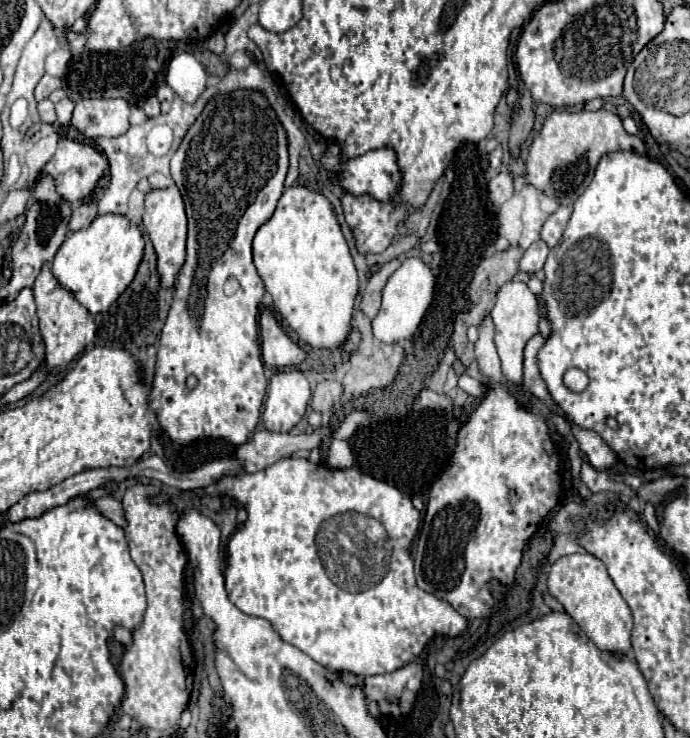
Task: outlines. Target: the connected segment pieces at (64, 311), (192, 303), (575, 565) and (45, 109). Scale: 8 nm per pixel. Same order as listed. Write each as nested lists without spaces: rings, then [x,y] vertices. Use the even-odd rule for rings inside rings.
[[[43,266],[43,272],[37,276],[33,284],[33,298],[37,304],[39,316],[39,332],[45,344],[45,360],[43,368],[47,374],[59,374],[71,360],[75,360],[89,342],[95,338],[95,322],[91,314],[71,296],[71,292],[63,290],[55,276],[51,274],[49,266]]]
[[[235,90],[211,98],[171,158],[171,176],[181,190],[189,218],[187,260],[177,276],[175,300],[161,332],[149,406],[173,444],[187,446],[193,440],[219,438],[239,446],[247,442],[259,422],[267,378],[263,372],[257,318],[265,286],[253,264],[251,242],[257,228],[273,216],[277,200],[283,194],[287,166],[285,130],[267,98],[255,90]]]
[[[573,554],[563,556],[549,568],[547,586],[551,596],[555,596],[565,612],[579,624],[579,628],[595,642],[599,650],[627,654],[631,650],[631,628],[633,616],[631,608],[615,588],[605,564],[593,554]]]
[[[49,98],[41,100],[37,108],[39,108],[39,116],[43,122],[55,122],[55,104]]]

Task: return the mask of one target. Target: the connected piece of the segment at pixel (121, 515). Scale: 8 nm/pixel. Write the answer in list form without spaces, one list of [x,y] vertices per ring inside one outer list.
[[[111,496],[107,498],[101,498],[95,502],[95,506],[99,508],[99,512],[103,512],[109,520],[113,520],[115,524],[119,524],[121,528],[127,526],[127,520],[125,520],[125,510],[123,510],[123,504]]]

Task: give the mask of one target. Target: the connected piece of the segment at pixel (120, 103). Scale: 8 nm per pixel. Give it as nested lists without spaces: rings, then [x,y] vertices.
[[[123,98],[79,100],[71,124],[87,138],[121,136],[129,128],[129,104]]]

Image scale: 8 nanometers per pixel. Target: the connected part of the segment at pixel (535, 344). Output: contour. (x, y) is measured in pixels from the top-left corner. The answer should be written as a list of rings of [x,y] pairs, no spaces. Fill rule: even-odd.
[[[535,334],[527,346],[525,346],[525,358],[523,358],[523,364],[525,364],[525,376],[523,376],[523,388],[527,388],[531,394],[535,394],[537,398],[541,398],[545,402],[547,408],[555,408],[559,414],[563,414],[559,410],[559,406],[553,402],[553,398],[549,396],[547,392],[547,386],[539,374],[539,368],[537,368],[537,352],[539,348],[545,344],[545,336],[541,334]]]

